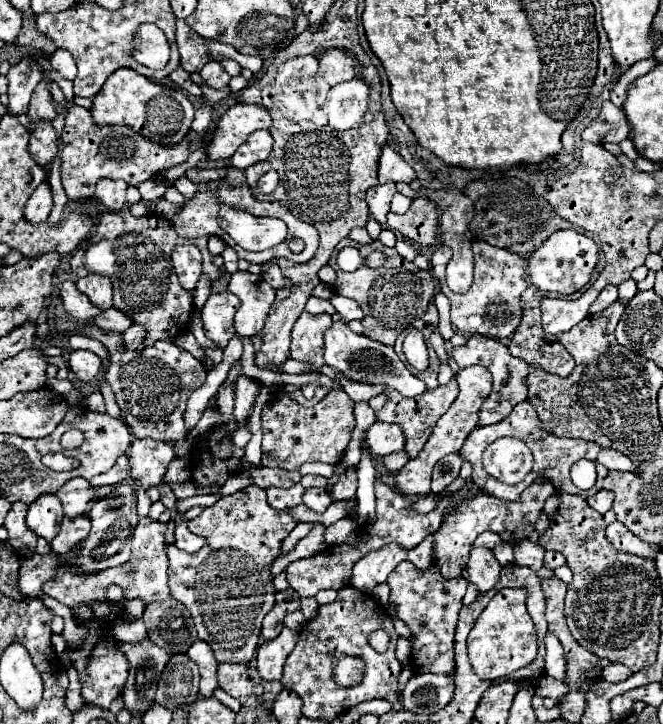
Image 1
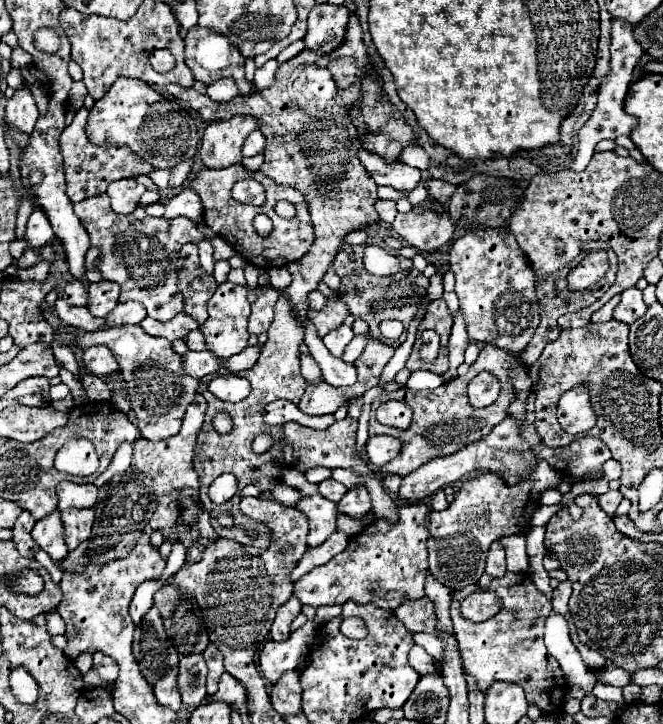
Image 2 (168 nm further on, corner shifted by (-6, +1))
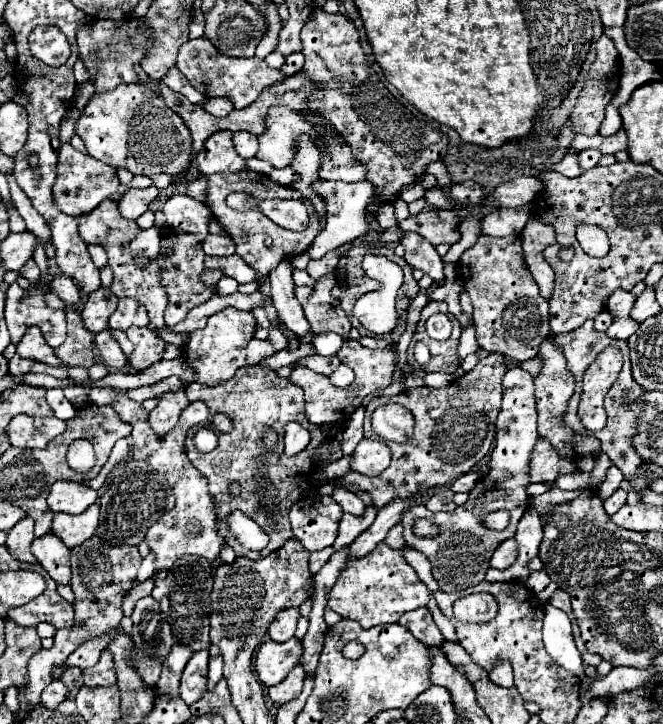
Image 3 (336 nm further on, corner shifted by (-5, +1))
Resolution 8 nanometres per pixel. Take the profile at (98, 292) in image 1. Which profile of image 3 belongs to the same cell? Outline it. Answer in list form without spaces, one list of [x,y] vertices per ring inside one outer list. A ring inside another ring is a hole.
[[[98,288],[96,294],[90,294],[90,298],[84,304],[82,320],[84,328],[92,334],[98,334],[108,328],[108,318],[114,312],[114,306],[118,304],[118,298],[108,288]]]

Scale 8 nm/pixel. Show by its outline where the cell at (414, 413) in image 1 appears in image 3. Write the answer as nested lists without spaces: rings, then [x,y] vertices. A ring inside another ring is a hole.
[[[490,354],[482,358],[474,370],[466,372],[460,380],[452,382],[446,388],[412,388],[396,396],[380,396],[372,398],[366,406],[366,418],[364,418],[364,438],[382,440],[376,436],[370,428],[372,412],[378,406],[384,404],[400,404],[408,408],[416,420],[412,440],[406,444],[386,442],[392,452],[392,464],[378,476],[378,478],[366,478],[362,474],[348,472],[344,474],[344,480],[350,484],[360,486],[366,490],[378,508],[386,506],[388,502],[396,498],[408,498],[418,494],[420,490],[430,490],[438,486],[446,486],[458,476],[470,472],[478,462],[482,462],[496,438],[496,416],[500,412],[502,402],[502,378],[506,374],[508,366],[504,362],[502,354]]]

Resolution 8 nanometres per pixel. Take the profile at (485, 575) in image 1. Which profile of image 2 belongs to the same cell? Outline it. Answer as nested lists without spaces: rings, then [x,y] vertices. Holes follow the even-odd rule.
[[[493,542],[489,552],[487,552],[487,564],[485,564],[485,574],[491,578],[501,578],[507,572],[505,568],[505,550],[499,542]]]

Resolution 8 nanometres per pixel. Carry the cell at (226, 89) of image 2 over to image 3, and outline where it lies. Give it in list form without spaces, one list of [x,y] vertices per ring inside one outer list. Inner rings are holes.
[[[210,98],[210,100],[206,100],[204,108],[206,108],[206,112],[210,112],[216,118],[224,118],[232,112],[234,106],[230,106],[230,100],[226,100],[226,98],[214,98],[214,100]]]

